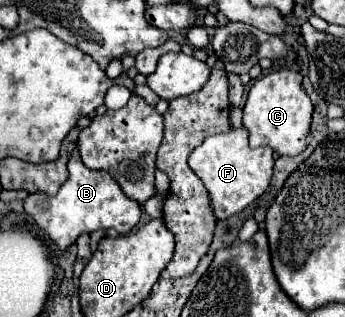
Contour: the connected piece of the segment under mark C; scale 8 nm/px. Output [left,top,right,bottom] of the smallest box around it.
[244,69,312,155]

